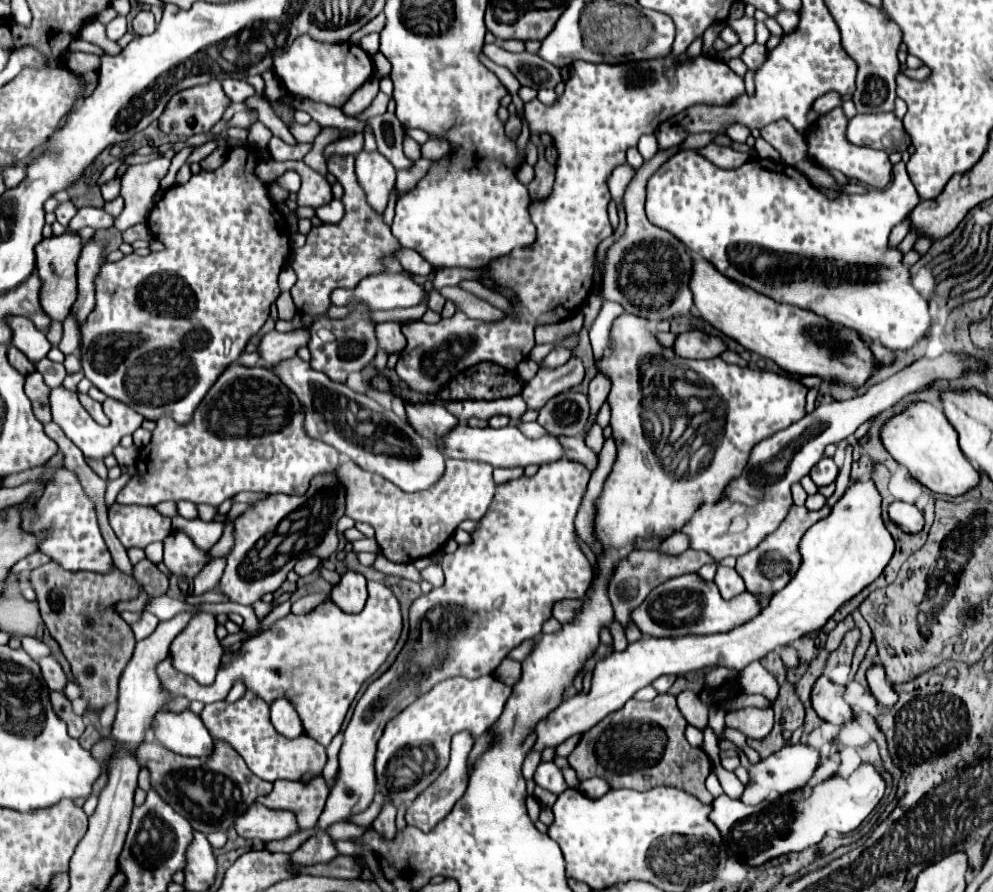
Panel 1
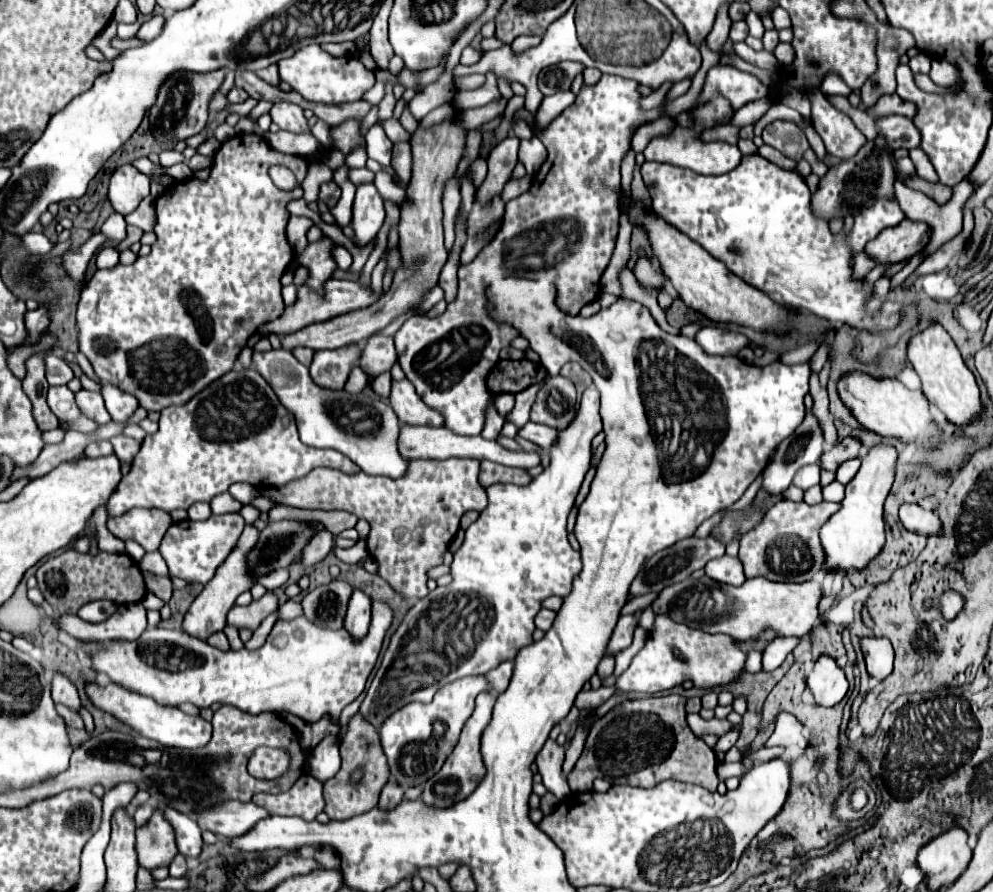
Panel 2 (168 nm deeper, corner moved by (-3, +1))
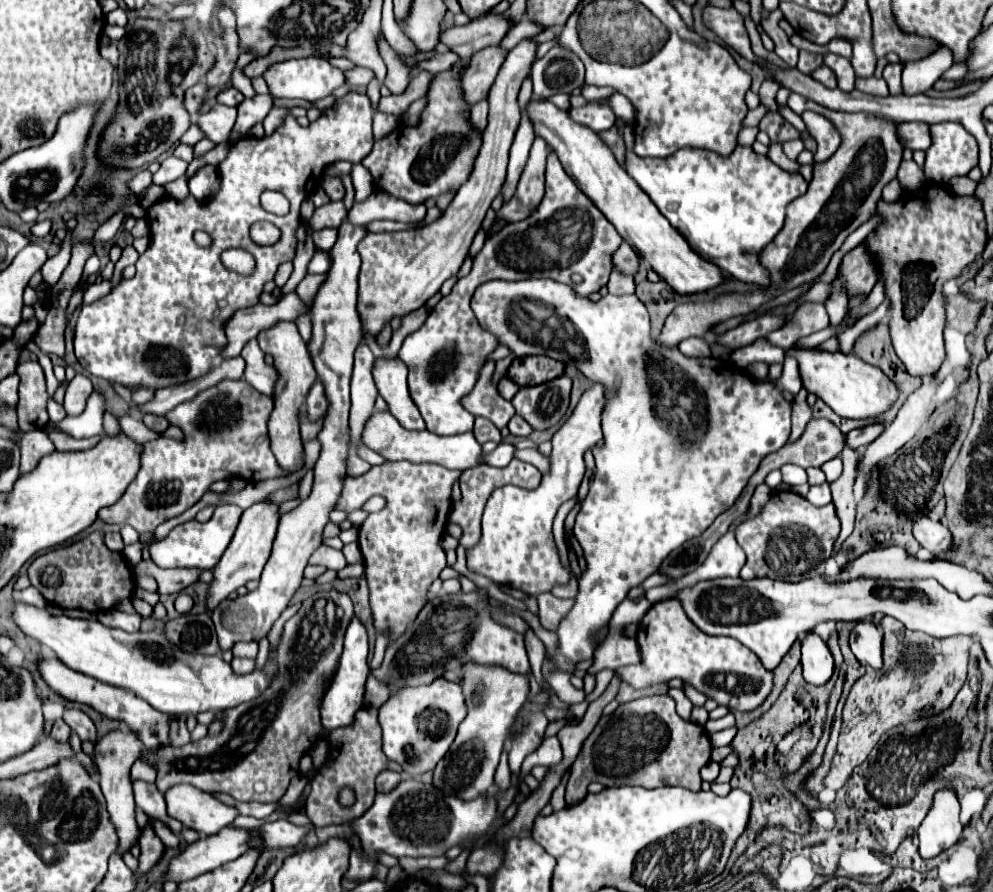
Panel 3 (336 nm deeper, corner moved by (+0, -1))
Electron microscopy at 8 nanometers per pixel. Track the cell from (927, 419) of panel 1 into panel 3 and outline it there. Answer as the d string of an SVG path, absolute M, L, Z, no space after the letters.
M786 349L786 357L794 357L798 361L798 371L802 379L802 387L808 393L814 393L826 405L832 407L834 413L846 419L868 419L878 417L898 397L898 389L894 383L874 365L864 363L854 353L830 353L820 349Z

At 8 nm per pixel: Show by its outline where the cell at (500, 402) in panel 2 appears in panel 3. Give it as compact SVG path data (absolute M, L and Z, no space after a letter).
M504 375L500 381L498 381L498 391L500 391L500 395L504 397L504 399L512 399L512 395L516 395L516 391L518 391L518 385L508 377L508 375Z

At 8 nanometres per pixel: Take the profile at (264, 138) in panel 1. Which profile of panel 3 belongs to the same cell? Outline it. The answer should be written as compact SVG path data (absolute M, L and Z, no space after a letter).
M254 95L250 99L244 99L238 105L238 119L234 125L234 131L240 133L248 133L248 129L260 121L264 121L264 117L270 113L274 105L272 95Z

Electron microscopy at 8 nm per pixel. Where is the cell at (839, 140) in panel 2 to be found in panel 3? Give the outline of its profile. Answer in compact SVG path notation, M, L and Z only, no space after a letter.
M804 111L800 117L806 123L806 131L818 143L818 151L814 153L814 163L822 163L822 161L830 159L840 145L840 135L838 135L836 127L826 117L822 117L814 111Z

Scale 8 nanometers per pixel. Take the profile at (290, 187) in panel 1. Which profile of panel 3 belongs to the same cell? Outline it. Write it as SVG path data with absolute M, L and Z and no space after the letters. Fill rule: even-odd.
M350 91L344 97L336 99L334 105L330 109L324 109L322 115L308 127L300 127L296 119L288 115L284 125L272 137L264 137L264 139L246 137L246 139L236 141L230 147L228 157L218 165L222 183L220 183L220 193L212 201L198 203L190 195L186 201L176 201L168 197L164 201L154 203L146 211L152 243L146 249L146 253L140 255L136 263L136 275L128 281L118 283L108 295L94 301L92 305L80 307L80 317L76 323L76 337L74 337L74 351L76 351L76 359L82 365L82 369L110 383L120 383L126 387L140 385L140 387L154 389L154 391L206 375L216 363L224 347L224 341L226 341L224 331L222 331L224 321L232 317L234 311L256 305L264 283L272 281L276 275L276 269L282 263L292 261L292 257L296 255L296 245L298 245L296 229L302 225L300 205L302 205L302 199L306 199L310 191L314 189L316 179L320 181L324 169L332 161L360 163L372 151L372 145L374 145L372 117L374 117L374 107L368 95L362 95L356 91ZM266 189L282 191L288 197L290 201L288 215L276 217L262 209L260 195ZM262 219L274 223L282 231L282 237L278 243L264 247L264 245L256 245L250 239L248 235L250 225ZM198 229L210 233L210 237L214 239L208 249L202 249L194 243L192 235ZM230 247L242 247L254 253L256 271L252 275L238 275L234 271L228 271L222 265L220 253Z

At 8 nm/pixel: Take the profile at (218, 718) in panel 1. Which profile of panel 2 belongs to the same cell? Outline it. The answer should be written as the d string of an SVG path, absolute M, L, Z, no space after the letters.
M257 747L249 757L247 769L257 779L279 779L291 767L291 755L287 749Z

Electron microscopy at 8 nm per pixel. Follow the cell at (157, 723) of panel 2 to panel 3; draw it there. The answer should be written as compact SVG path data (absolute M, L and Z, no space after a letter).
M42 657L38 661L38 671L42 675L42 679L48 683L48 687L52 691L56 691L58 695L62 695L68 701L76 701L76 703L84 703L94 707L96 711L100 711L102 715L110 717L110 719L118 719L124 721L128 727L132 727L134 731L138 731L142 743L146 749L158 749L168 745L168 727L170 727L170 715L156 711L154 707L150 707L148 703L144 703L144 699L132 695L130 691L124 691L120 687L112 687L108 683L102 683L94 677L88 677L84 673L78 673L70 667L66 667L58 657Z

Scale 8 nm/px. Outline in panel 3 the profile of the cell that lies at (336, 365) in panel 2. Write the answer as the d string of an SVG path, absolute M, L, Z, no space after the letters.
M316 381L312 385L308 397L306 397L306 417L308 417L308 421L314 423L320 417L324 417L324 413L328 409L326 405L328 405L328 401L324 399L324 387L320 387L320 383Z

